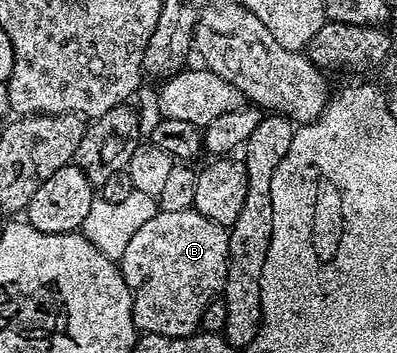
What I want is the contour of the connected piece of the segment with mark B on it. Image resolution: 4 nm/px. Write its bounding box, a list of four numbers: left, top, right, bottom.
[119,209,229,337]

